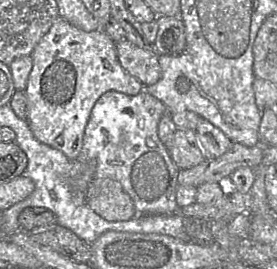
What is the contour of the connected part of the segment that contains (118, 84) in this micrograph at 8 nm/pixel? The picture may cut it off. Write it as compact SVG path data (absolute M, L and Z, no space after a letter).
M59 17L35 46L32 70L25 89L27 121L35 138L64 153L72 162L73 191L85 193L95 178L96 160L78 161L85 127L96 101L108 91L137 95L144 86L129 75L117 59L115 42L102 30L85 32Z

